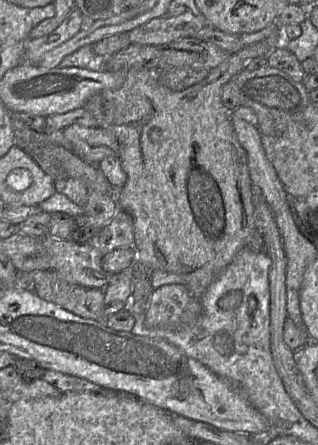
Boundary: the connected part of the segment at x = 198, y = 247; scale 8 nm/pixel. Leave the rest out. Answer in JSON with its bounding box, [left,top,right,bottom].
[83,27,283,298]

